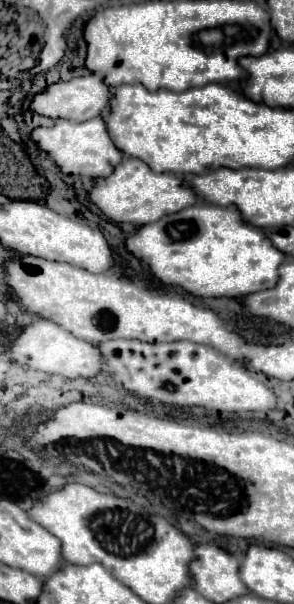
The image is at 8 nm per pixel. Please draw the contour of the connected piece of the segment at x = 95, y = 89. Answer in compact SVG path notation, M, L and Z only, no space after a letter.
M95 73L85 77L75 77L71 81L59 81L47 85L43 91L35 93L29 107L33 113L49 119L67 119L67 121L87 121L97 115L107 113L107 101L109 101L109 87L103 83L103 79Z

